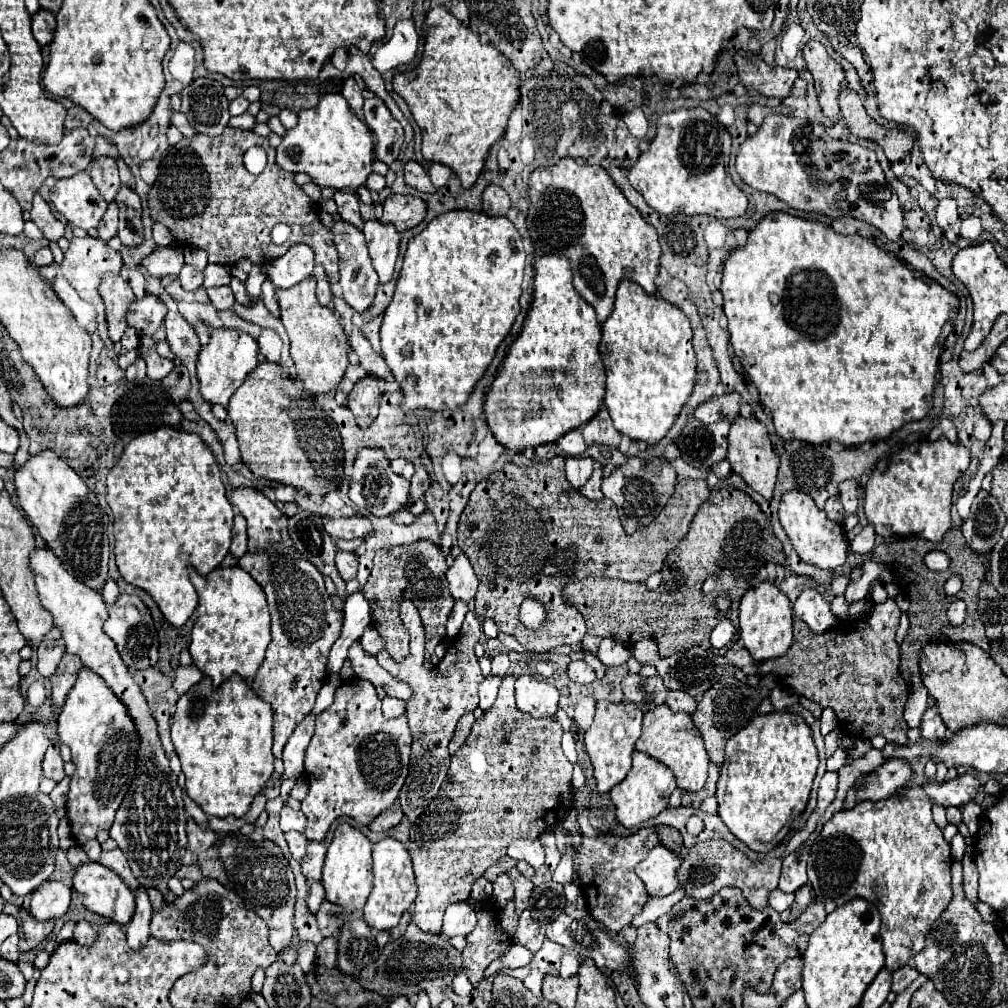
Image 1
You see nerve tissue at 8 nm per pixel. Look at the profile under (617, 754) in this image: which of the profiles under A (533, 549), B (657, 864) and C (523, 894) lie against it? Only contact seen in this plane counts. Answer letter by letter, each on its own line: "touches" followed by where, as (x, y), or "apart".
A: apart
B: apart
C: apart

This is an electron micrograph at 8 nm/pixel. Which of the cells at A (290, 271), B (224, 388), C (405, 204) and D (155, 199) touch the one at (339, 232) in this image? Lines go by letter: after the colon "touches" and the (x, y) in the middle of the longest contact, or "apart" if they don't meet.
A: apart
B: apart
C: apart
D: touches (334, 243)

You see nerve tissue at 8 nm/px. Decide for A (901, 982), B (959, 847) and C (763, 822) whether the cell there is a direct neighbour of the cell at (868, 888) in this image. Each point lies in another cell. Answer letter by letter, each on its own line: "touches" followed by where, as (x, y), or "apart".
A: touches (901, 967)
B: touches (950, 852)
C: apart

